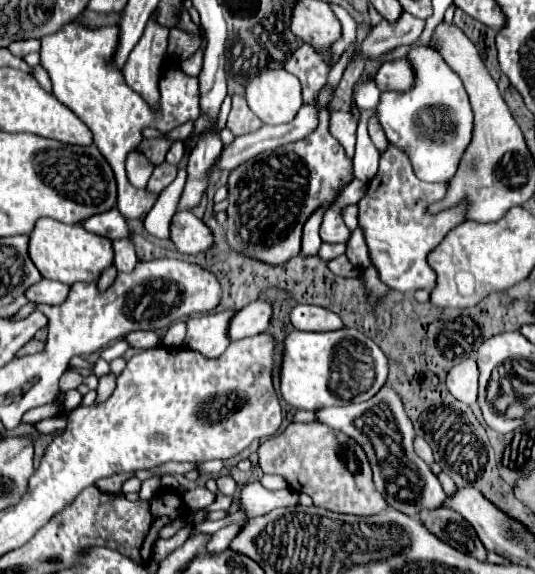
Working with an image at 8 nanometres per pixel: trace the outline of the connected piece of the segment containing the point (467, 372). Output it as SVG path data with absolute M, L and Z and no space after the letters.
M468 359L460 365L456 365L446 379L448 391L462 403L466 405L476 405L478 403L478 365L474 359Z

